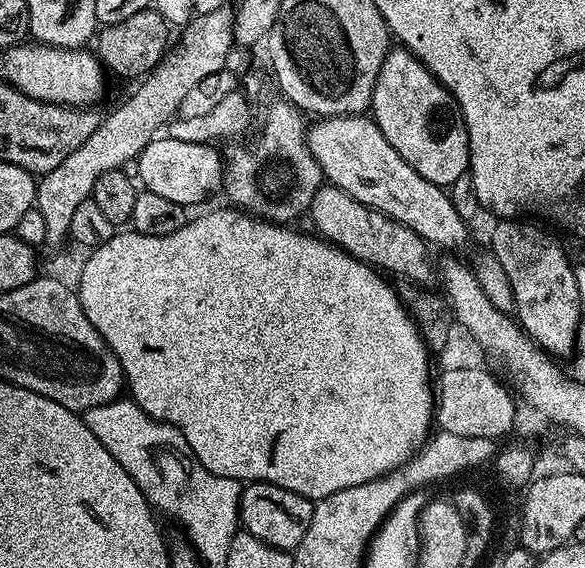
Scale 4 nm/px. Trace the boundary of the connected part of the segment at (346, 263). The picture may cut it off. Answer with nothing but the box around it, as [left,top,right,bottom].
[78,205,434,501]

